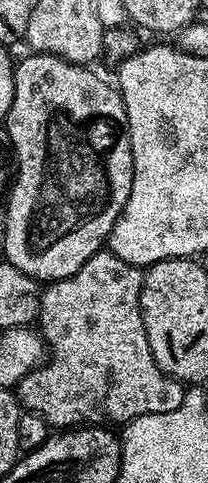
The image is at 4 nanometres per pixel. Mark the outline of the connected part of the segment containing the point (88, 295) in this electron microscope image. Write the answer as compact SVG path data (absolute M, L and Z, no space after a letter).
M99 251L80 267L71 277L65 277L60 281L51 282L42 292L41 307L39 309L38 327L47 343L49 357L46 362L38 366L28 374L16 386L16 395L19 402L29 411L38 413L45 418L48 425L56 429L67 429L73 427L117 427L125 426L126 422L136 419L140 415L161 415L163 411L176 411L184 403L186 389L183 382L177 381L176 378L170 377L156 363L152 355L152 347L148 347L148 335L144 331L144 319L140 311L140 291L142 290L143 270L132 263L124 263L115 253L109 251Z

